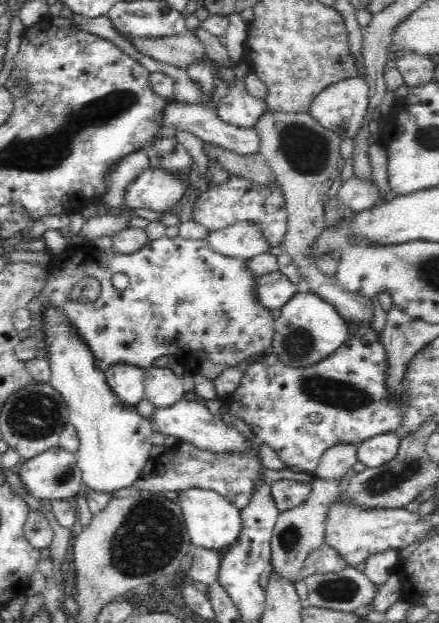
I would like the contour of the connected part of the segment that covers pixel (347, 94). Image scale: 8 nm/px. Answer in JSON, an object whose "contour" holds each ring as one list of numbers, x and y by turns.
{"contour":[[358,76,342,79,332,83,321,91,311,103,308,115,324,129,333,131,341,140,352,139,360,129,364,116,369,106,368,86,366,81]]}

